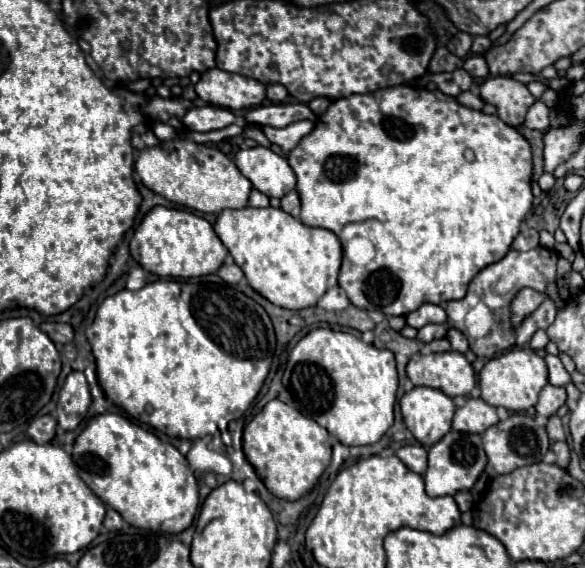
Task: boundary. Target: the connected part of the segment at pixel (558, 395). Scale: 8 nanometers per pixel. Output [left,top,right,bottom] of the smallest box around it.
[536,385,566,417]

